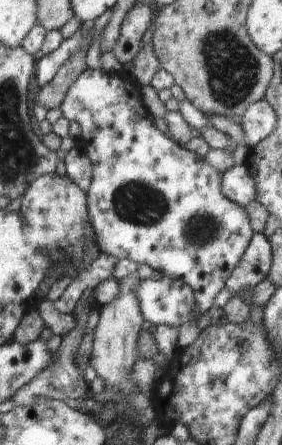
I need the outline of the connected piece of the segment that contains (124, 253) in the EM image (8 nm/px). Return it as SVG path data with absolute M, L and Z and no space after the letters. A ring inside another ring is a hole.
M88 67L67 90L65 99L62 101L60 108L62 109L62 115L65 119L79 123L81 134L87 136L86 154L92 165L92 176L90 188L86 191L86 196L90 224L94 229L95 243L97 243L99 251L107 253L107 255L113 255L113 257L117 257L119 260L130 259L139 265L147 263L147 265L150 265L153 269L160 271L163 277L167 276L168 278L181 280L184 284L190 285L191 289L194 291L196 317L179 327L177 345L178 350L180 350L189 347L195 339L199 337L199 334L202 334L202 331L197 330L196 321L201 314L214 309L213 300L217 297L221 289L226 286L227 278L239 263L241 256L244 254L244 251L247 249L253 237L254 231L251 227L246 209L223 195L221 191L222 173L213 169L211 165L204 160L203 156L187 150L185 147L177 144L171 136L170 138L166 137L164 133L157 129L155 126L155 119L143 105L139 89L140 86L131 76L126 76L125 74L122 76L108 75L104 73L101 68L92 69Z

